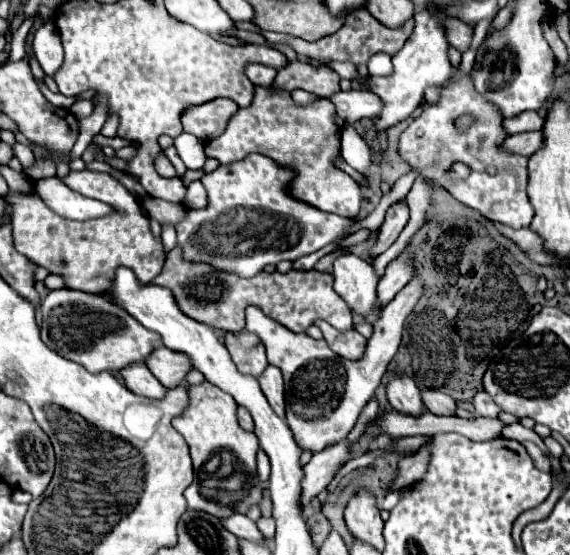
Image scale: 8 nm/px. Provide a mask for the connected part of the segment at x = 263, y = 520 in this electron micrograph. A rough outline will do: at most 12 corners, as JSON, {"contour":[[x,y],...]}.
{"contour":[[261,517],[258,529],[265,538],[273,538],[276,524],[272,517]]}

